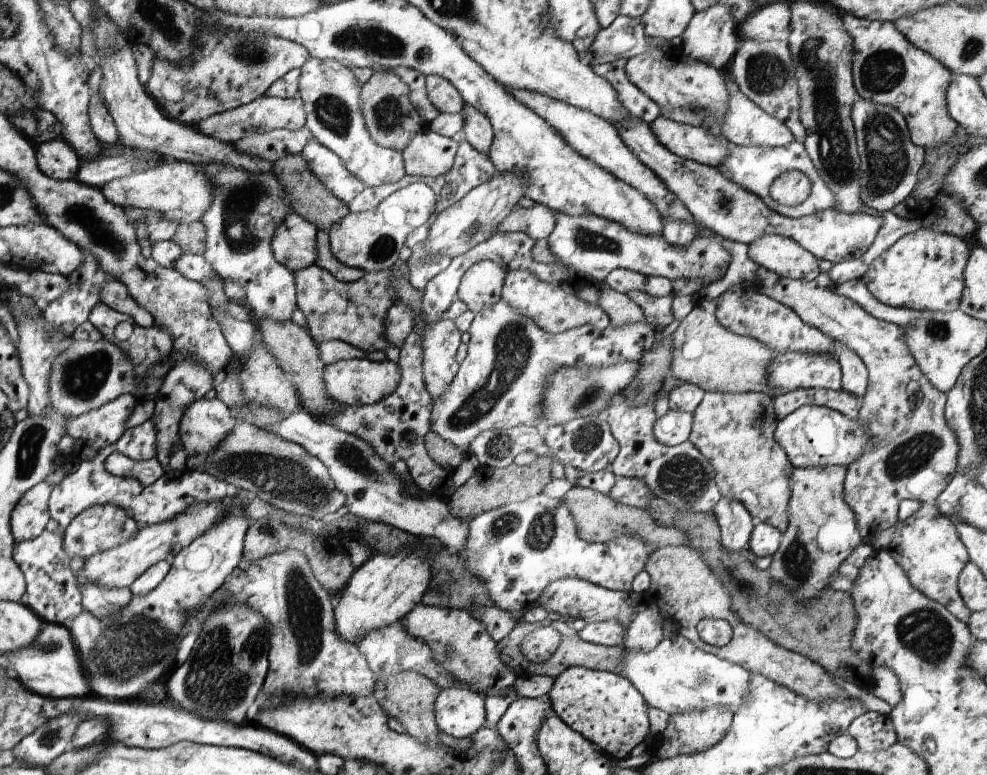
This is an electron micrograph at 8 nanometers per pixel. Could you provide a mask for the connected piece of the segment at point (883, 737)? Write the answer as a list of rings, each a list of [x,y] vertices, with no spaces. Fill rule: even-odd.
[[[868,710],[866,714],[854,719],[847,732],[857,740],[857,748],[862,753],[886,750],[897,742],[892,719],[877,711]]]

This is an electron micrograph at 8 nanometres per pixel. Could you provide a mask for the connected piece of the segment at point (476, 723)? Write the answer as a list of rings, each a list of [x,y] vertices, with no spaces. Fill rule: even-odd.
[[[466,685],[440,690],[435,713],[439,730],[454,738],[472,737],[486,720],[484,698]]]

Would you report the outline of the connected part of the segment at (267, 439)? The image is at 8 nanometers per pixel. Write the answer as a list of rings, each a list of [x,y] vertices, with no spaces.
[[[238,422],[233,433],[225,438],[224,444],[208,455],[208,458],[207,466],[198,470],[208,471],[219,479],[223,478],[227,484],[234,484],[236,487],[246,489],[252,496],[276,510],[294,515],[304,514],[304,516],[319,519],[324,518],[326,514],[335,516],[345,508],[345,494],[336,492],[337,486],[321,459],[310,454],[301,444],[287,441],[277,434],[259,429],[254,425]]]

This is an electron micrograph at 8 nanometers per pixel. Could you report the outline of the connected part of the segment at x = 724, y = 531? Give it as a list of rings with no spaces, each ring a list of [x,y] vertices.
[[[722,496],[712,510],[721,530],[721,544],[731,553],[746,550],[749,538],[756,524],[753,516],[743,504],[731,496]]]

